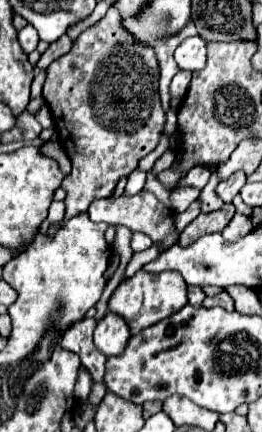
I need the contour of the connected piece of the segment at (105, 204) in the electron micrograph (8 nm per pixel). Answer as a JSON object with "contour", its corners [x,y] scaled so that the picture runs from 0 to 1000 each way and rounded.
{"contour":[[[538,440],[515,454],[454,454],[454,458],[370,461],[340,477],[340,500],[355,514],[408,514],[416,523],[469,519],[515,537],[546,537],[576,551],[584,563],[615,563],[622,581],[637,579],[653,565],[676,560],[683,542],[668,537],[664,495],[618,472],[576,444]]]}

